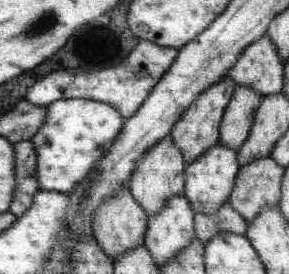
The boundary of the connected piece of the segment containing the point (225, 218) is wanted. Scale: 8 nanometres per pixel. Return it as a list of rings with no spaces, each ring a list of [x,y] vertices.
[[[227,203],[207,215],[193,212],[193,220],[194,236],[203,243],[203,246],[212,236],[220,232],[231,232],[245,237],[248,225],[245,219]]]

